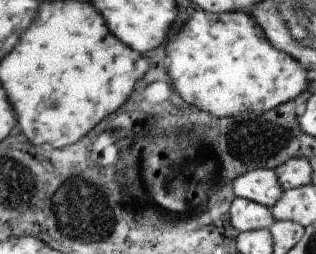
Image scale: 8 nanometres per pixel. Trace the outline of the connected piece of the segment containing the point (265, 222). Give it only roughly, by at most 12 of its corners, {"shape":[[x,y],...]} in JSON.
{"shape":[[237,197],[230,224],[238,232],[267,230],[268,207]]}

